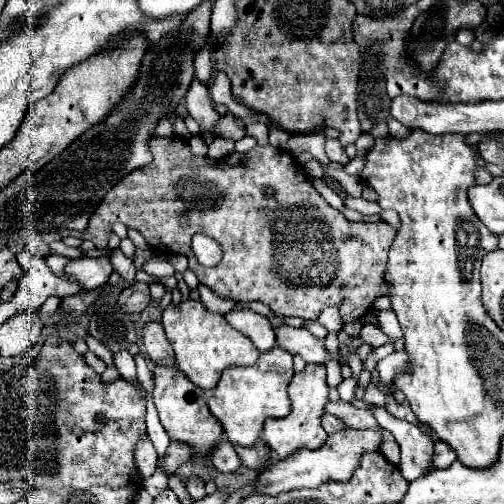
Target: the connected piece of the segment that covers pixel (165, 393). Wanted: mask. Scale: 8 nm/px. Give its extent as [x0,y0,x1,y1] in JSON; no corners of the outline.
[153,368,225,454]

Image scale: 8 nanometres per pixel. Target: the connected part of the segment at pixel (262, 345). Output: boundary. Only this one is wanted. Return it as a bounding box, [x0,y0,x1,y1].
[225,308,275,354]

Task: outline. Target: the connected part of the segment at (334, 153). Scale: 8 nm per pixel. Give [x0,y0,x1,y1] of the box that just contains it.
[325,138,349,164]

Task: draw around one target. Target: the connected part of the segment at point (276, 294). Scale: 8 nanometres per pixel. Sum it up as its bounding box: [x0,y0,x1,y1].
[71,136,397,322]

